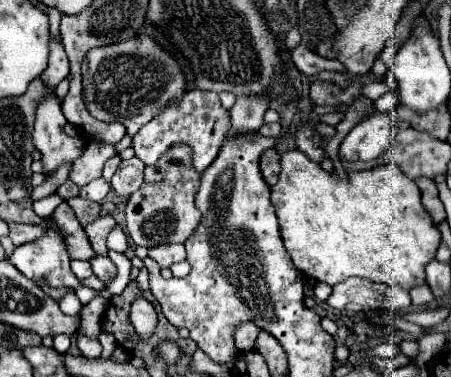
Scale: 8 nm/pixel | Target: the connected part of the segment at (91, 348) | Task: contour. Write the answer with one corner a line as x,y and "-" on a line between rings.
78,336
78,348
86,358
98,358
102,352
102,346
98,340
90,340
86,336

